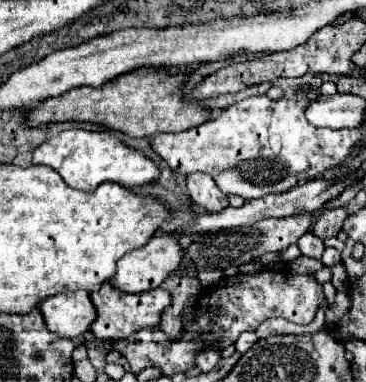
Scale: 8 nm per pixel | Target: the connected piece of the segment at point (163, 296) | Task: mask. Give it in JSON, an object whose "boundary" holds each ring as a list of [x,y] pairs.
{"boundary":[[[104,283],[100,291],[90,293],[90,297],[92,297],[92,303],[98,311],[98,317],[92,323],[90,331],[102,341],[126,339],[126,337],[130,337],[132,333],[136,333],[144,327],[156,327],[160,323],[160,315],[164,311],[164,307],[170,305],[170,293],[164,291],[164,289],[152,289],[152,291],[146,291],[146,293],[132,295],[132,293],[118,291],[116,287],[112,287],[108,283]]]}

